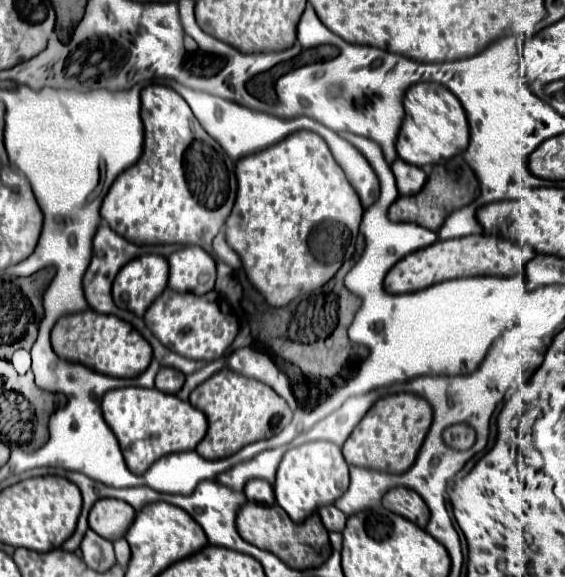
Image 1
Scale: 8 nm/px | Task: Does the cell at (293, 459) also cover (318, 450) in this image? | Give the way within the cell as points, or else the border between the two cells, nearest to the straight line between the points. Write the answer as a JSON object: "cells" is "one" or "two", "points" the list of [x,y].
{"cells":"one","points":[[310,464]]}

